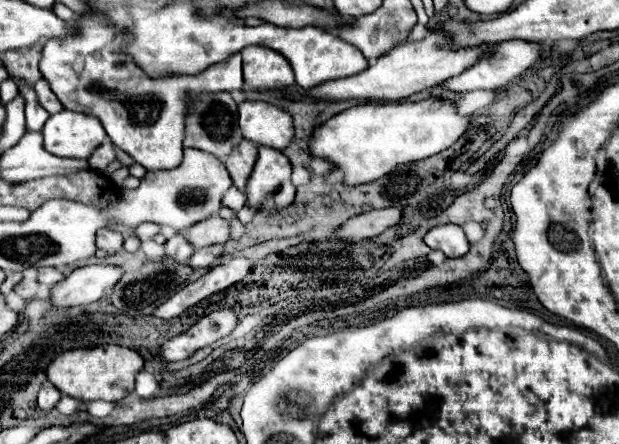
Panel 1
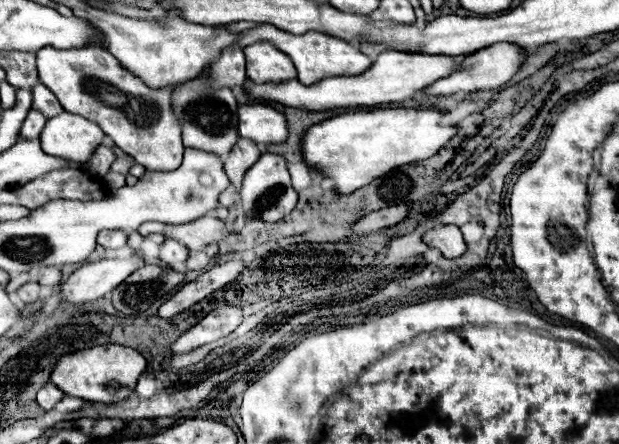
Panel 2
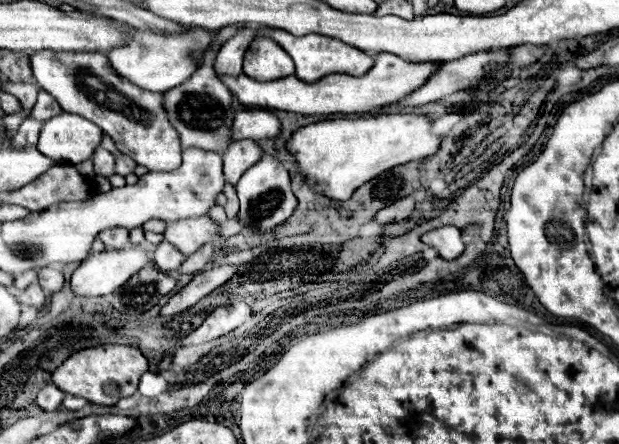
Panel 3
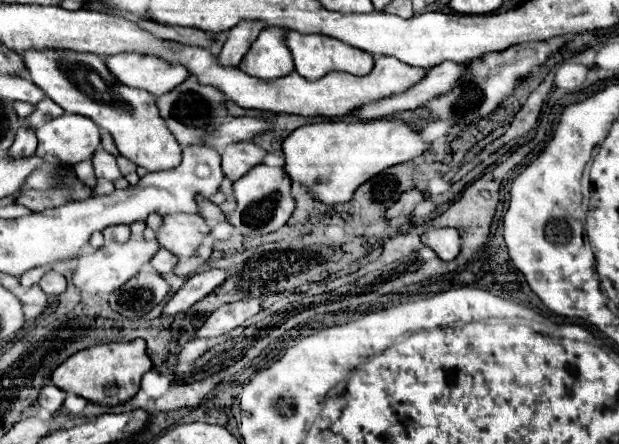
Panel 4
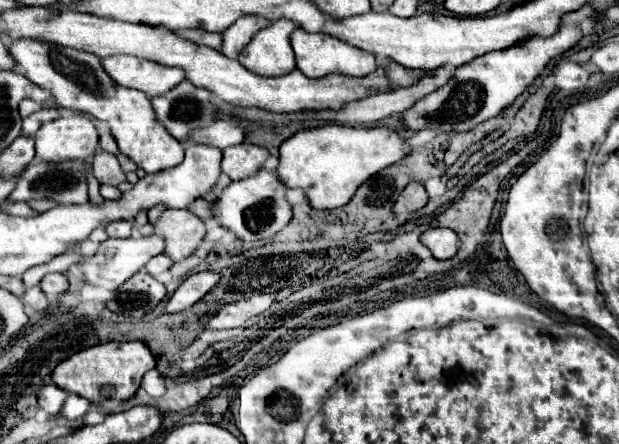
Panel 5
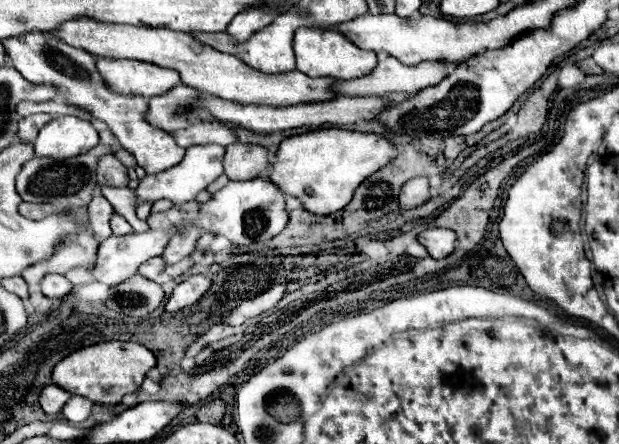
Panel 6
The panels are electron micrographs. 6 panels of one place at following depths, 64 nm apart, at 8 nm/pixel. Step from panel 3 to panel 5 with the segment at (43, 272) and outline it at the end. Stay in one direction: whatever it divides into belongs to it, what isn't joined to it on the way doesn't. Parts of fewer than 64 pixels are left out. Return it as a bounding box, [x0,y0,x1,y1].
[40,274,68,296]

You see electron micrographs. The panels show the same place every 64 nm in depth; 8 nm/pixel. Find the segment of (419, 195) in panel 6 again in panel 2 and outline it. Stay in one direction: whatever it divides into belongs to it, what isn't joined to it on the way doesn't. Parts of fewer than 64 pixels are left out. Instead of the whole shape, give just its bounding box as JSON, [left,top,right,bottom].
[354,204,410,234]

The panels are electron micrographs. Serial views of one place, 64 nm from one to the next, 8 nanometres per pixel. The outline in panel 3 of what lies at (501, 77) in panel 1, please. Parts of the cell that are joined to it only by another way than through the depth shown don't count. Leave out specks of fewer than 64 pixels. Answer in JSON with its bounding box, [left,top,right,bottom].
[394,48,508,106]

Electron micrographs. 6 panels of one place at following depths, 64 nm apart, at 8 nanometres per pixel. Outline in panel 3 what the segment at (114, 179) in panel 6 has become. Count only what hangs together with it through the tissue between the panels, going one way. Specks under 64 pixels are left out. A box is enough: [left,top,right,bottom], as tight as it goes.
[92,148,116,178]

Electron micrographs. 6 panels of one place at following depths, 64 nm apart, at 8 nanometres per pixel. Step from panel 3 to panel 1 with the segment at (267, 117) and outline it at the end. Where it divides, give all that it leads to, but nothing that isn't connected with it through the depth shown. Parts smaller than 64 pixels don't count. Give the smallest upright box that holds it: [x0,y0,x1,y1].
[237,102,294,148]

